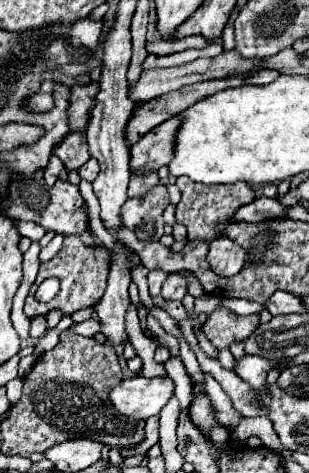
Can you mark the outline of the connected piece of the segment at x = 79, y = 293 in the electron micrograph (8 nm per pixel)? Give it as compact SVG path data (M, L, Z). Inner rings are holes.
M65 239L61 251L47 263L43 263L39 267L37 279L25 299L25 315L27 317L37 317L37 315L47 315L53 309L59 309L63 315L73 315L79 309L85 307L93 307L105 293L107 287L107 271L109 271L109 249L101 243L95 241L93 245L67 245L71 241ZM47 277L57 277L61 281L61 291L49 301L49 303L37 303L35 301L35 289L39 287L41 281L45 281Z

